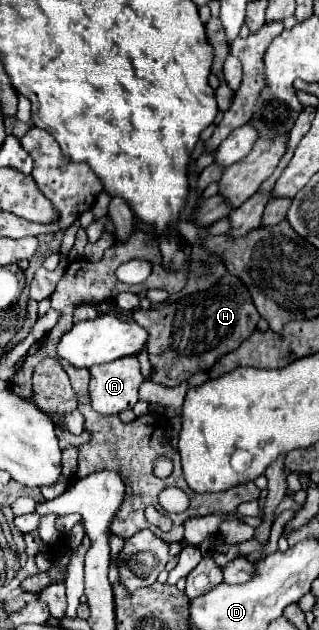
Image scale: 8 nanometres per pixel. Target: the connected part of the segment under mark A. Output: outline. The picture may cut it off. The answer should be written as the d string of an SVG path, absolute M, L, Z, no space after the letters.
M128 356L128 358L118 358L110 364L102 364L102 366L92 366L90 368L90 402L92 408L102 414L102 416L112 416L112 414L120 414L122 410L132 408L138 402L138 386L144 382L142 374L140 374L140 364L136 356Z

